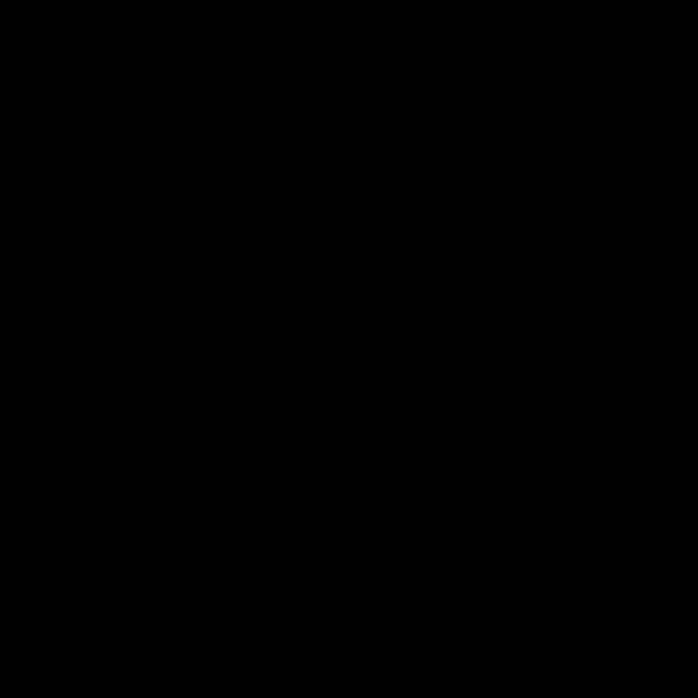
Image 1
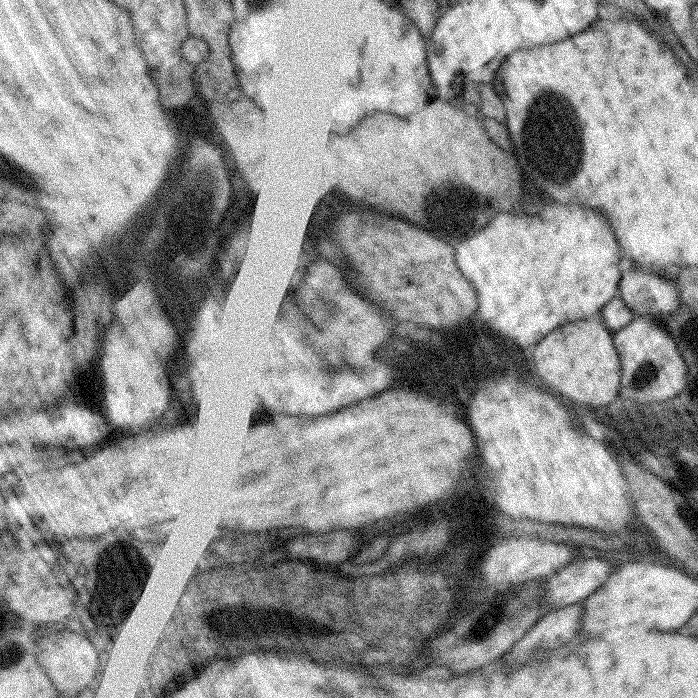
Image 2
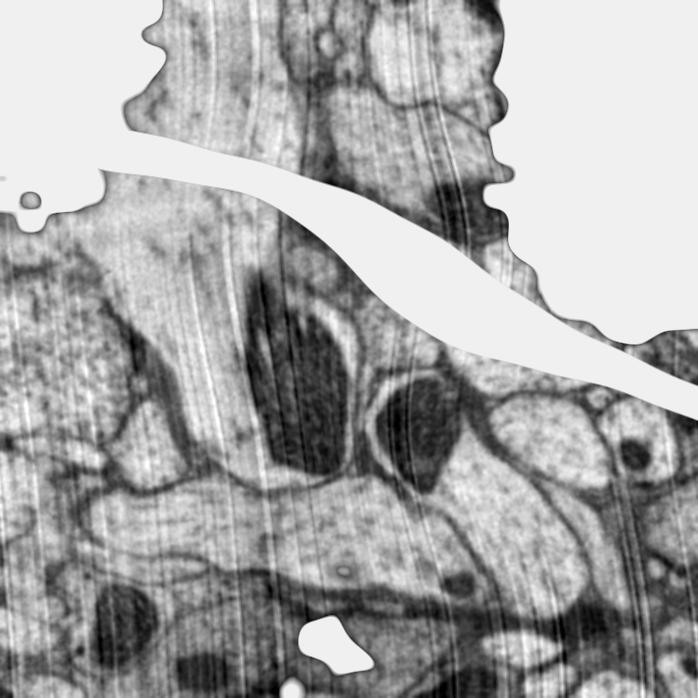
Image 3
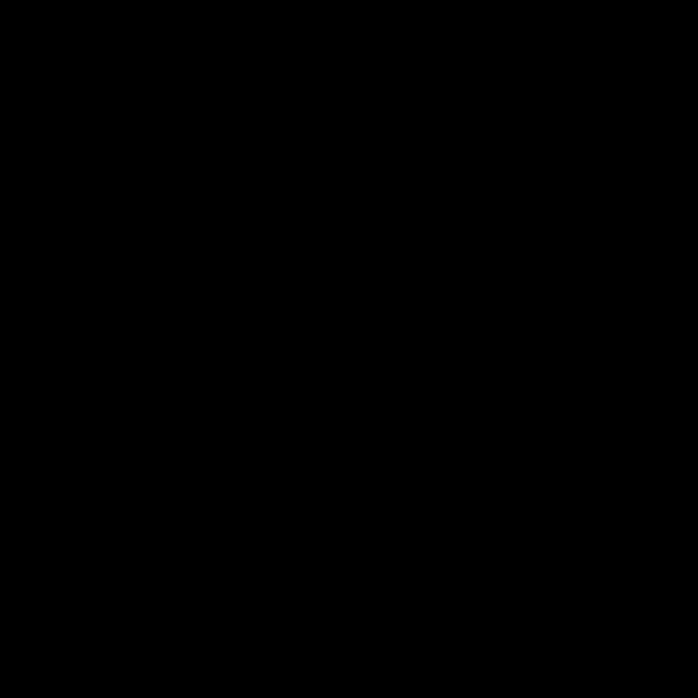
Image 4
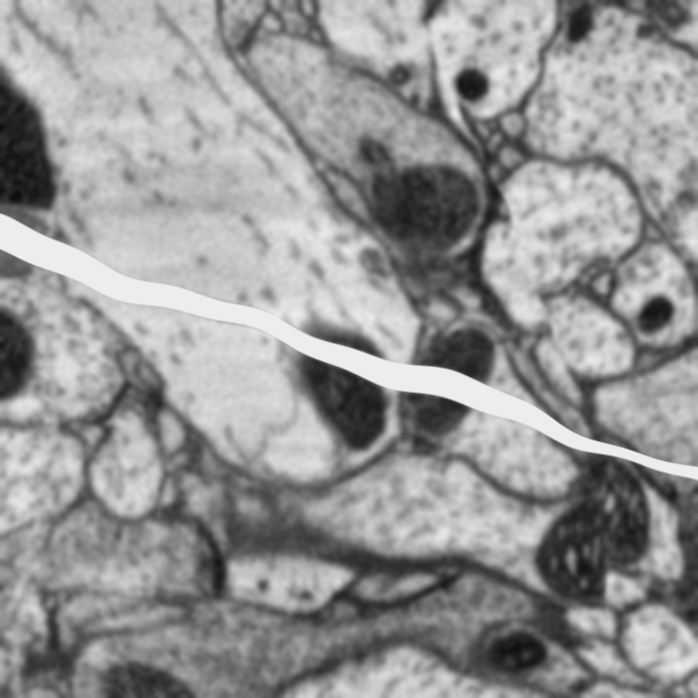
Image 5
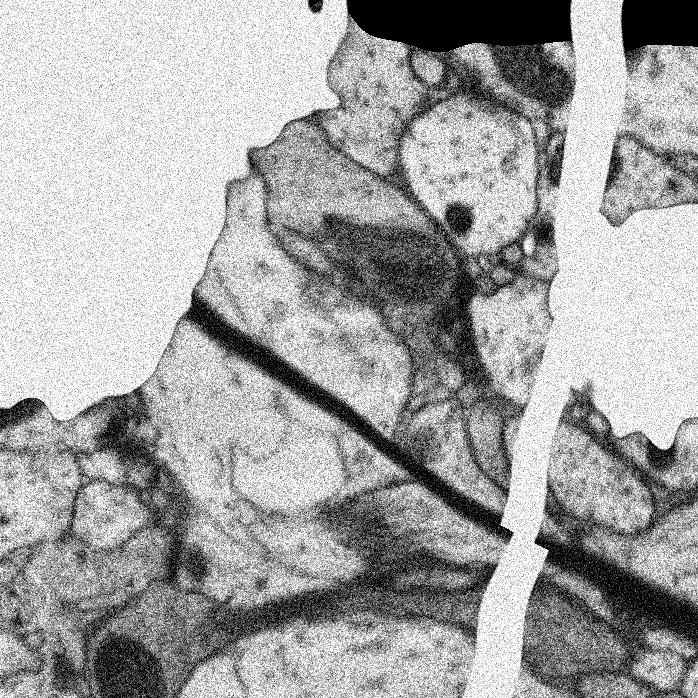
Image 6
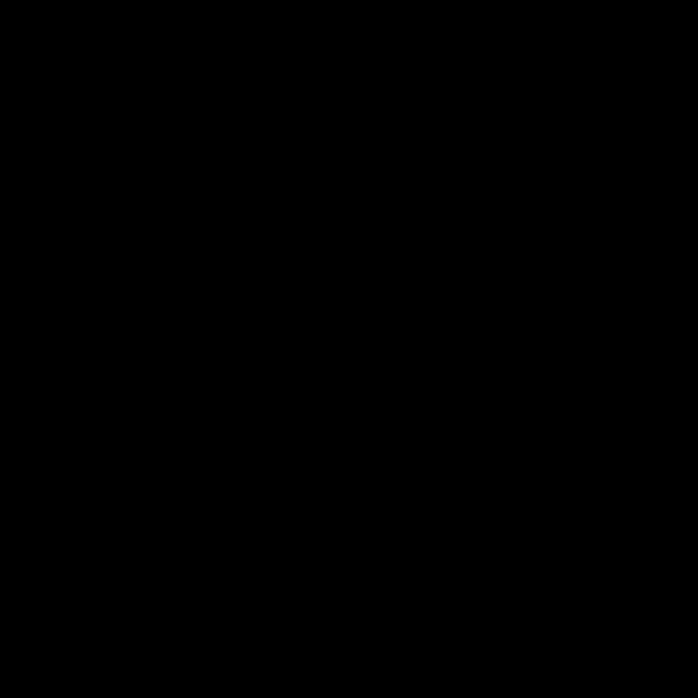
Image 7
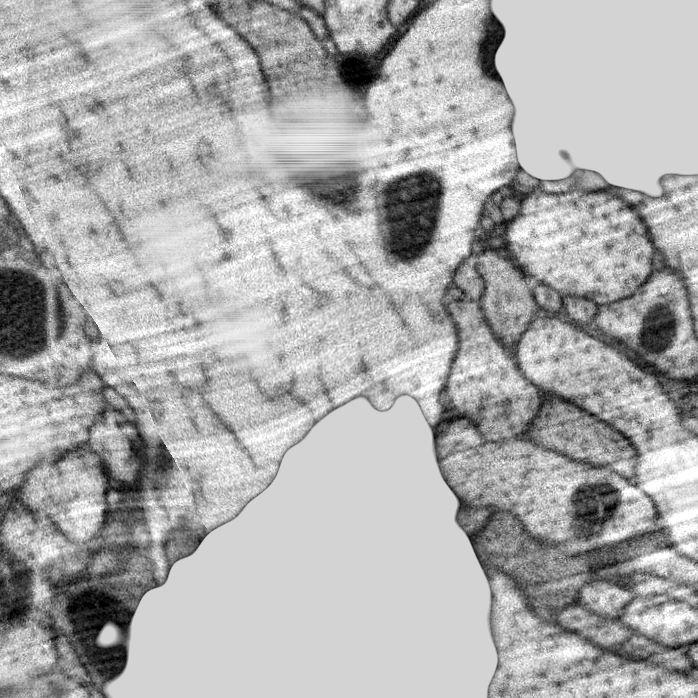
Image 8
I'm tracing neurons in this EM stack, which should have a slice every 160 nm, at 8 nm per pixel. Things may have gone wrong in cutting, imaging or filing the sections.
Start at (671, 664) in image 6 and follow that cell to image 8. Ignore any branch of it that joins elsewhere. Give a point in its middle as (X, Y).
(605, 599)

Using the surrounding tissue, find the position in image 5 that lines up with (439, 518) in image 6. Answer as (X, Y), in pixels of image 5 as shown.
(443, 497)

